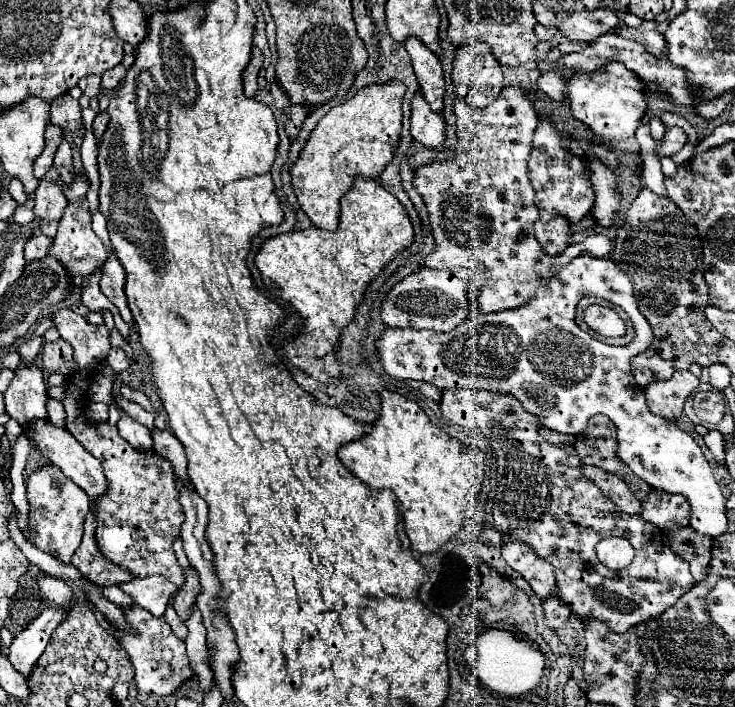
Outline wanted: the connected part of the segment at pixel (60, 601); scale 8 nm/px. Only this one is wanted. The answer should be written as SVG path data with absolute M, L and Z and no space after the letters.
M39 577L37 579L39 587L41 587L41 595L43 599L47 599L51 605L55 607L69 607L69 601L73 597L73 591L67 583L55 579L55 577Z

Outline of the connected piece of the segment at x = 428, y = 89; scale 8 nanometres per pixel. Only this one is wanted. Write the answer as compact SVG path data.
M409 37L405 41L405 49L411 57L417 81L421 85L421 95L431 105L435 113L443 113L443 97L445 97L445 79L443 69L433 51L429 51L417 37Z

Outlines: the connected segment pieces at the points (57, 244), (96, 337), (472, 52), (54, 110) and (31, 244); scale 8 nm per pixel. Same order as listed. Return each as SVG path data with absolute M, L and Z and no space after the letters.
M79 197L79 199L71 201L67 205L67 209L63 211L59 231L57 231L55 239L53 239L51 255L57 257L73 277L75 275L87 277L87 275L91 275L91 273L105 267L107 257L109 257L109 249L103 245L103 241L91 229L91 213L89 213L89 203L87 203L85 197Z
M59 309L53 321L61 337L73 345L75 361L81 367L81 371L107 357L111 345L109 331L105 325L95 327L71 309Z
M475 41L457 49L453 61L453 85L469 107L487 107L505 87L501 63L487 43Z
M61 95L61 99L51 101L51 123L63 127L67 133L83 129L79 101L69 95Z
M45 235L31 237L25 245L25 259L27 261L37 261L37 259L47 257L49 255L49 243L51 243L51 239L45 237Z

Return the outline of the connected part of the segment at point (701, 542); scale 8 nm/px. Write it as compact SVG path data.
M691 527L679 529L668 537L670 546L675 549L677 555L681 555L689 567L691 567L691 575L696 583L705 579L709 561L711 561L711 543L713 539L705 537L705 535L697 535L697 531L693 531Z

